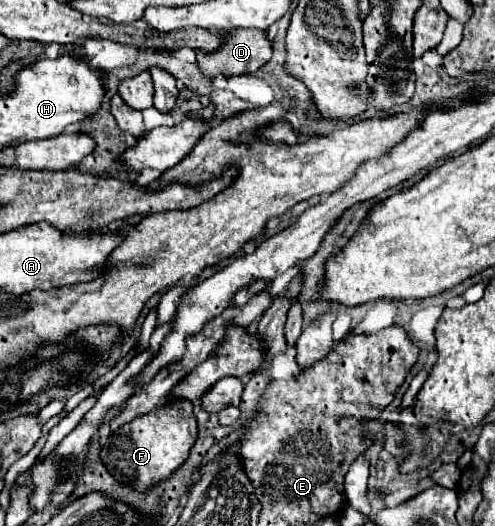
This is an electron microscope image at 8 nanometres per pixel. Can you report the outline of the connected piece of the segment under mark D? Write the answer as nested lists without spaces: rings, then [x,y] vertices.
[[[233,30],[223,34],[221,48],[217,52],[197,52],[197,62],[201,72],[209,78],[215,74],[239,76],[253,74],[273,54],[273,42],[265,32],[257,30]]]

